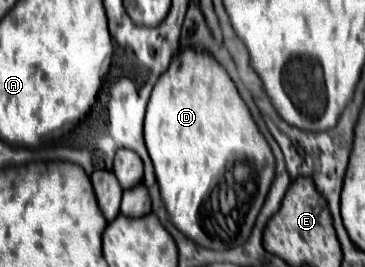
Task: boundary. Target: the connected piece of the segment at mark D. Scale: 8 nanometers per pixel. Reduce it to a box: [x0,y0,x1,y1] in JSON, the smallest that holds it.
[144,47,276,251]

